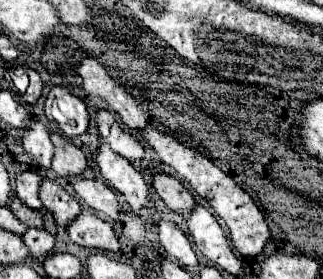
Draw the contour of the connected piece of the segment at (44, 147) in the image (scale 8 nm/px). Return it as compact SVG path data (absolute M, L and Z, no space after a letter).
M31 122L29 128L25 128L25 132L21 136L21 144L23 144L25 152L31 154L41 168L51 166L53 144L49 138L49 130L43 122Z

